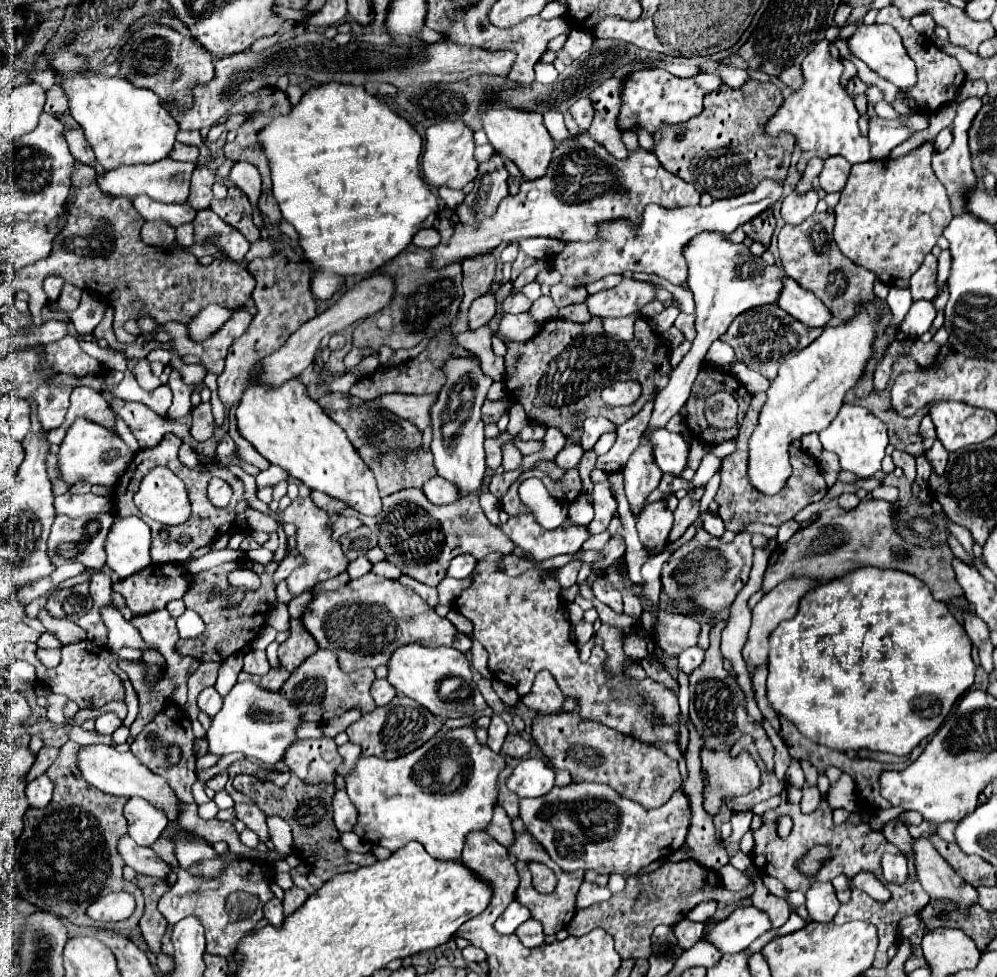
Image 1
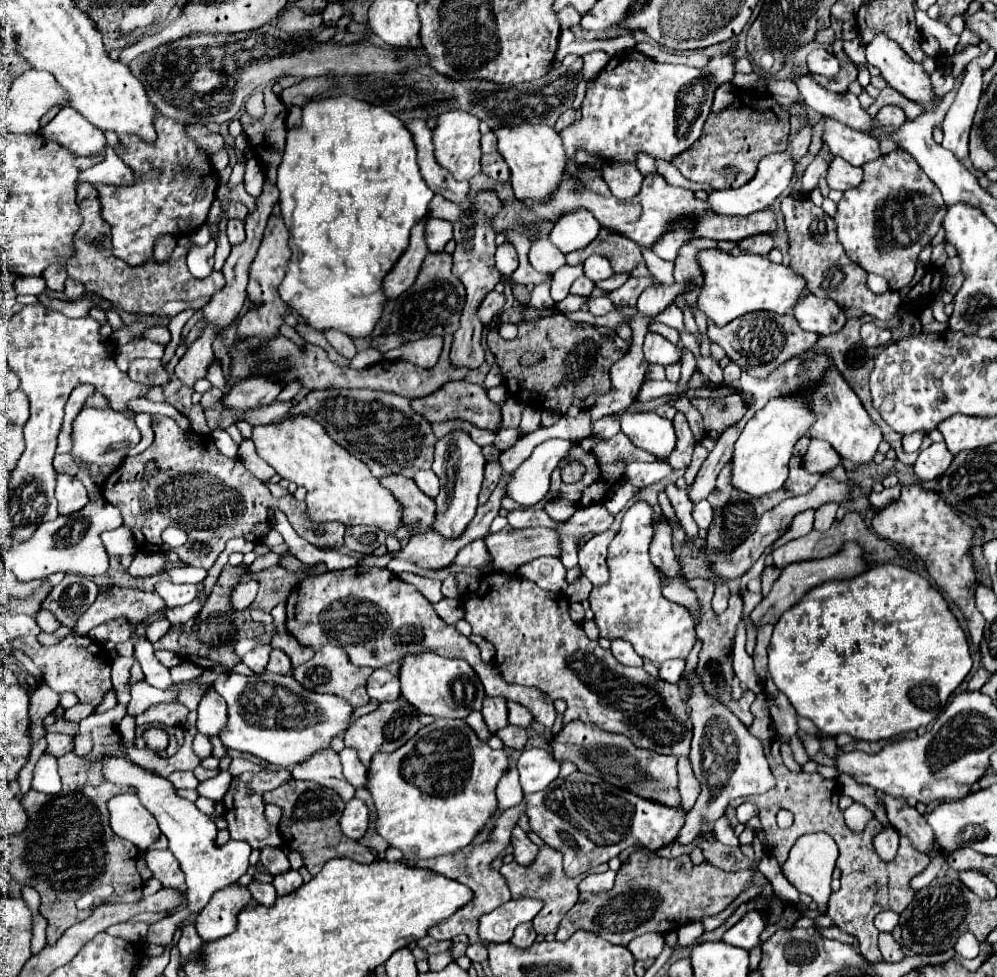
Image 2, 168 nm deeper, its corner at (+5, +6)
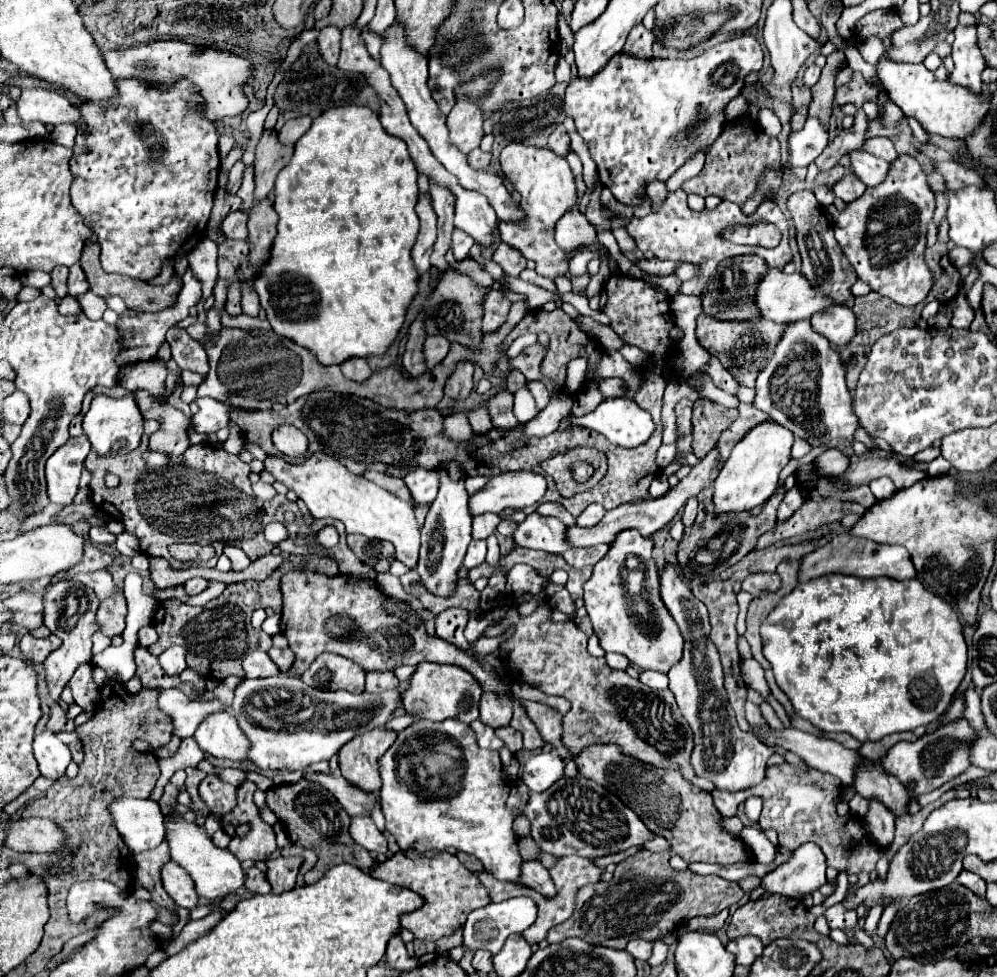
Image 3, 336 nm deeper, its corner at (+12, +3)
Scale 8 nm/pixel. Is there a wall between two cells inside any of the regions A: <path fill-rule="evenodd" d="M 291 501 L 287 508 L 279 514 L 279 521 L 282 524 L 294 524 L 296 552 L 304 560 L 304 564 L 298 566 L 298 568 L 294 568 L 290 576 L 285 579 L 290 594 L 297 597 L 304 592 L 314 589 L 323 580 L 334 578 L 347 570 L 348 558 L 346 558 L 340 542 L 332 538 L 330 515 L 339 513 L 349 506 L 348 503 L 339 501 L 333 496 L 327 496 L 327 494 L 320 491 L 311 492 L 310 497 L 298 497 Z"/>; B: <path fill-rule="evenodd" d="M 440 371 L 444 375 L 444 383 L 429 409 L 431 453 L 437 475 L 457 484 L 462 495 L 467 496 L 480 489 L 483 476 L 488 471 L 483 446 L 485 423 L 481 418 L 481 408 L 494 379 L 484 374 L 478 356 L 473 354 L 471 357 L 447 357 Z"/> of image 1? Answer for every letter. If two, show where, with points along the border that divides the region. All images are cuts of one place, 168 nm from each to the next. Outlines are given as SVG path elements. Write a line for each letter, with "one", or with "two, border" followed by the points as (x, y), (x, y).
A: two, border (309, 498), (319, 506), (329, 515)
B: one

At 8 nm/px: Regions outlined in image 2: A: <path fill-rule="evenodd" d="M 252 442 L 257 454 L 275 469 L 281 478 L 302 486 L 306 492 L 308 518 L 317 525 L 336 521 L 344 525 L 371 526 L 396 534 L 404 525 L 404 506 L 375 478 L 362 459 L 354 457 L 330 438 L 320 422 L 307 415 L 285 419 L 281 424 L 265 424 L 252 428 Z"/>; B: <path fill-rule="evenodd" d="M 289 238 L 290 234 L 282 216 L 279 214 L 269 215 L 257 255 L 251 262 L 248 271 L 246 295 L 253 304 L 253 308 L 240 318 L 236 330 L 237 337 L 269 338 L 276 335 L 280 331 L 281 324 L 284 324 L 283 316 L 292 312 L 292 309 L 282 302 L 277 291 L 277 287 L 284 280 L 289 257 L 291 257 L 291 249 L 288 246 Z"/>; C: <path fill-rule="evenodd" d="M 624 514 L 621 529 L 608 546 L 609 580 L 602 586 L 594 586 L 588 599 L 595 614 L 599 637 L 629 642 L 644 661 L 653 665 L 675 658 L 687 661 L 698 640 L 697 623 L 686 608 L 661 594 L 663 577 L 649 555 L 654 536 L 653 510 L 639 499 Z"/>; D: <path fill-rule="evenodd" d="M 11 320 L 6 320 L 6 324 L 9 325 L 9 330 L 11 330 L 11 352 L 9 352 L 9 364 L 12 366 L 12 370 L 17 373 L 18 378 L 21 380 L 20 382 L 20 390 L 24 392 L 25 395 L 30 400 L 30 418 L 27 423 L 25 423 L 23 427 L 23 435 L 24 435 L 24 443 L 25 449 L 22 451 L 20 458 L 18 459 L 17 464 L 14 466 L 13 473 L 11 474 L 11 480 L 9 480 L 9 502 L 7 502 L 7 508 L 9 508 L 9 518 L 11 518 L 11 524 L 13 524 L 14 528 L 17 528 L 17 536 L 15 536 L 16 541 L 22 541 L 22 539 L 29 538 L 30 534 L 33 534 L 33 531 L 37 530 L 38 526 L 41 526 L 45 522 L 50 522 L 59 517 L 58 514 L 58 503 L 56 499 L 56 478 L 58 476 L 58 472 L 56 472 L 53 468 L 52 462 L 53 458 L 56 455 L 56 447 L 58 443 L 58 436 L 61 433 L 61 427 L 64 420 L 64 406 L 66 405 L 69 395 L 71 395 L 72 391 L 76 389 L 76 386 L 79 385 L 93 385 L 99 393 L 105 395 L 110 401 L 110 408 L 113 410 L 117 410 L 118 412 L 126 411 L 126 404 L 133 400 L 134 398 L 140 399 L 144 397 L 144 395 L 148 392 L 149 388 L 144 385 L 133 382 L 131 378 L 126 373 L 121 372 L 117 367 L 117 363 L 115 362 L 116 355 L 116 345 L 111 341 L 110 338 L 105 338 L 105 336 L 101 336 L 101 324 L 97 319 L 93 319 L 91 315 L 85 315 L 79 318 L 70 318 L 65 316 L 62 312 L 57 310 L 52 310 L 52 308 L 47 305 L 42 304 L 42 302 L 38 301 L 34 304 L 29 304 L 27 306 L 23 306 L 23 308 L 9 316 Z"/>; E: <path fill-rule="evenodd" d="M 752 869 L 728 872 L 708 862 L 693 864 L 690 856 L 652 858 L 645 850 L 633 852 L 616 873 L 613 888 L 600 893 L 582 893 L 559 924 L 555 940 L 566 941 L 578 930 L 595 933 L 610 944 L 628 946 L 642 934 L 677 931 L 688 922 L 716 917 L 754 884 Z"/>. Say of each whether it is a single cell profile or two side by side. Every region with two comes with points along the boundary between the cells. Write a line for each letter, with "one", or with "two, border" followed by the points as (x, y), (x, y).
A: one
B: one
C: one
D: one
E: one

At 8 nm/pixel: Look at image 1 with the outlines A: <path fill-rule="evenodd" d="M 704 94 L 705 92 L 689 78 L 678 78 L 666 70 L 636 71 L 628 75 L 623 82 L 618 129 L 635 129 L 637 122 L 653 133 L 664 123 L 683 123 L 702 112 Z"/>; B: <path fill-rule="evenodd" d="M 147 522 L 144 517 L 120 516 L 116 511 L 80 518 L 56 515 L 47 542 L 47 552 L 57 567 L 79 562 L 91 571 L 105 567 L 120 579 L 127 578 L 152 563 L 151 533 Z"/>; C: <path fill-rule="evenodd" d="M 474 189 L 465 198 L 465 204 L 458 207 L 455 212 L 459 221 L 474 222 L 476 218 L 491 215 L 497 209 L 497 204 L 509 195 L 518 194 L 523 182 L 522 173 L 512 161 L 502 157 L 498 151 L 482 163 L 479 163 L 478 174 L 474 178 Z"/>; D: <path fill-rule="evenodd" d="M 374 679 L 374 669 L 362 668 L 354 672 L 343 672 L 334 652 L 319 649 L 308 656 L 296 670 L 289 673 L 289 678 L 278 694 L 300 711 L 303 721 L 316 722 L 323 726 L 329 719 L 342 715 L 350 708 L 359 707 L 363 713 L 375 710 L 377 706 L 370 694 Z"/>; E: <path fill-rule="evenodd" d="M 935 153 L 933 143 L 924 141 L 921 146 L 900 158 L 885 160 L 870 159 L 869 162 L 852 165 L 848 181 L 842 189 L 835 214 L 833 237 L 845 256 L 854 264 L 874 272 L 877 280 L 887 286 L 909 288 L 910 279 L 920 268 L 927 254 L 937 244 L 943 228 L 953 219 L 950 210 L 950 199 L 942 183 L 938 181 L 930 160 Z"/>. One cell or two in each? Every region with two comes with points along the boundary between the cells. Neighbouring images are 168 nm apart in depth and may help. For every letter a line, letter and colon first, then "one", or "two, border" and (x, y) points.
A: one
B: two, border (112, 512), (112, 521), (103, 545), (105, 566)
C: two, border (505, 159), (503, 163), (508, 172), (507, 185), (509, 194)
D: one
E: one

